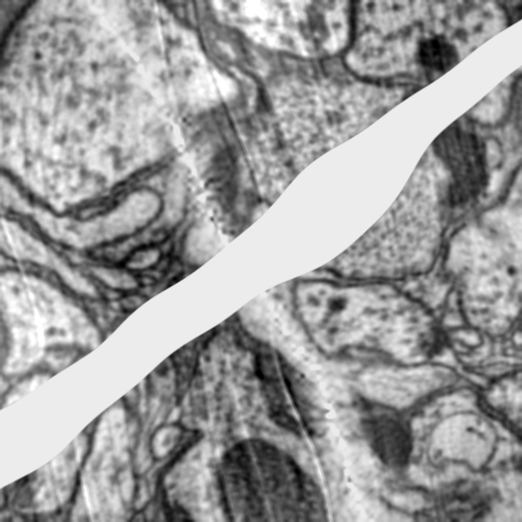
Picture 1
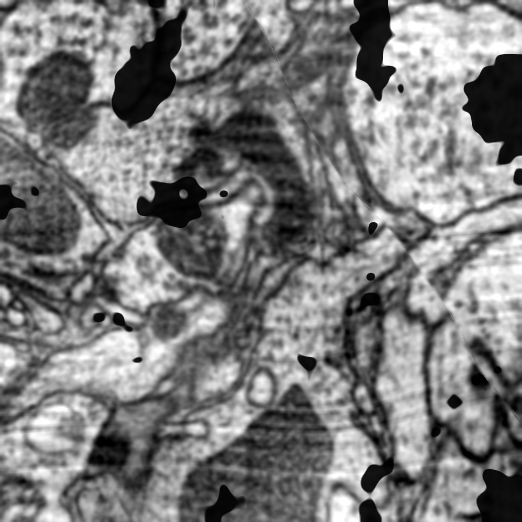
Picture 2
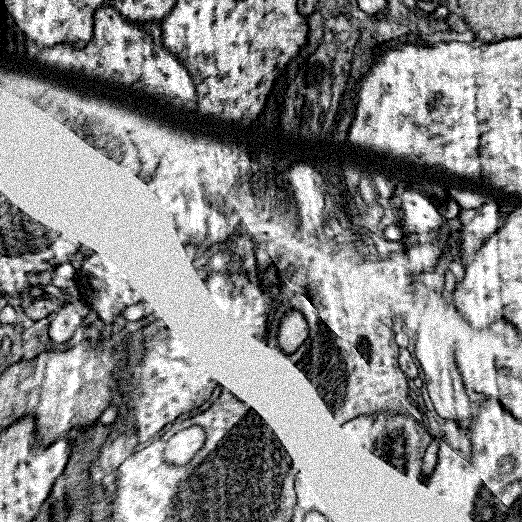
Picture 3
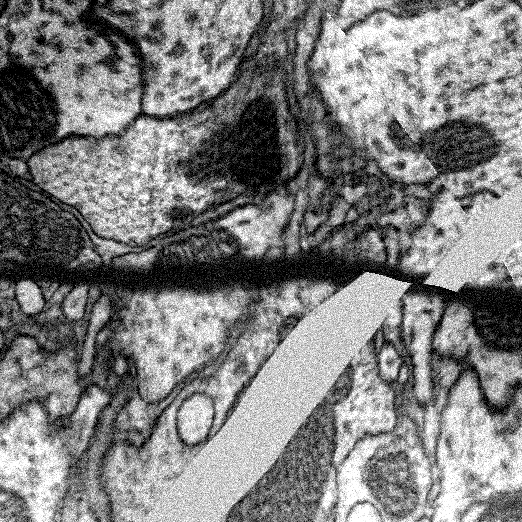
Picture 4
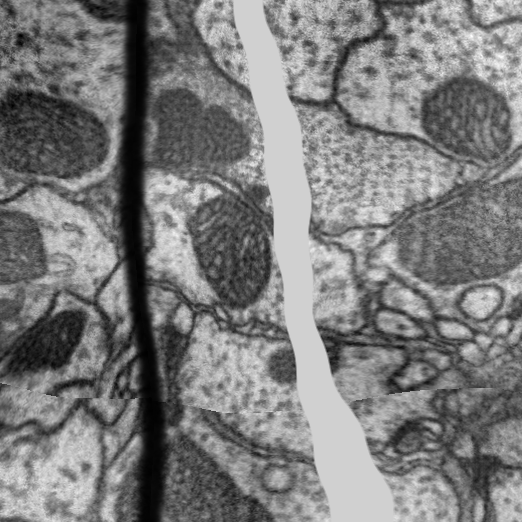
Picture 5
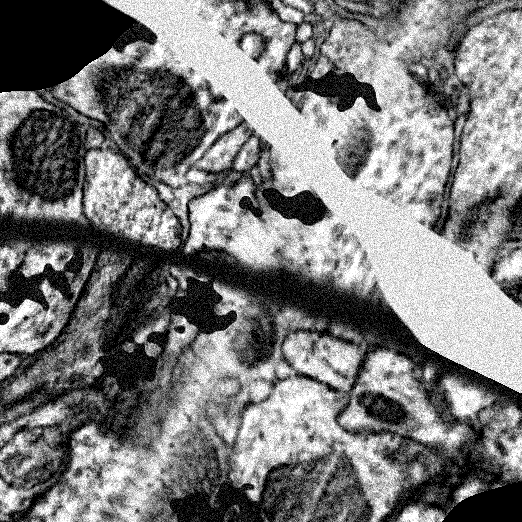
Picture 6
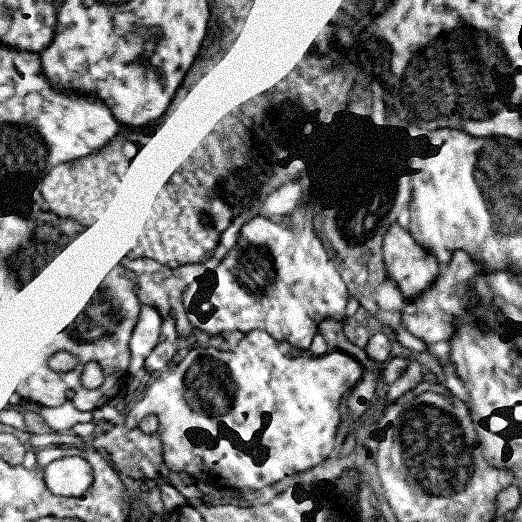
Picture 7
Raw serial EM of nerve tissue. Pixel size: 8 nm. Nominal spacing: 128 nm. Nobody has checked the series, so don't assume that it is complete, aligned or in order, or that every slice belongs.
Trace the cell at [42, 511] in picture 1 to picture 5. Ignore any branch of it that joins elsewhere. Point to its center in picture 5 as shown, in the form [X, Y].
[74, 342]

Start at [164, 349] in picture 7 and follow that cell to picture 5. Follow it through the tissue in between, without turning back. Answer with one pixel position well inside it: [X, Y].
[395, 324]

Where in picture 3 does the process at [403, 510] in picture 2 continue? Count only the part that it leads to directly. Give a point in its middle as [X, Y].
[430, 458]

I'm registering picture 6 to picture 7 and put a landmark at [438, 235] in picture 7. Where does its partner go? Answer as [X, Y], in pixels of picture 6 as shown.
[307, 403]

